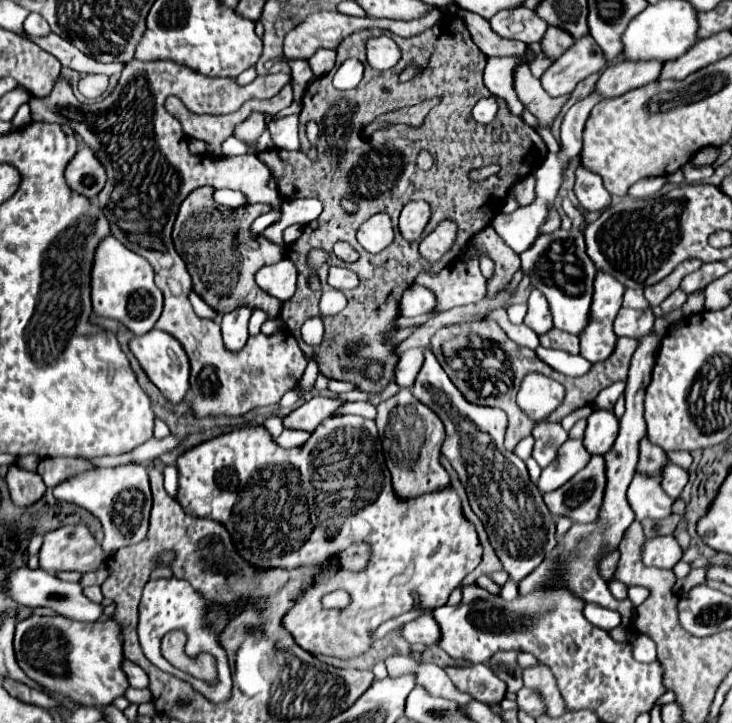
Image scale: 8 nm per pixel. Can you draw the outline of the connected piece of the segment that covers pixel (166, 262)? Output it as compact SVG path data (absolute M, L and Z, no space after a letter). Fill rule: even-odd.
M133 59L131 63L127 63L115 91L111 95L107 95L105 99L101 99L101 101L95 101L95 103L89 103L89 105L79 103L77 97L73 95L73 89L67 85L67 81L61 75L55 79L55 85L53 85L53 89L47 97L29 99L31 119L33 121L51 123L53 117L61 117L59 123L67 123L75 133L79 133L83 137L83 141L95 151L95 155L99 157L103 167L107 169L107 185L99 193L97 201L101 201L103 213L107 215L107 219L111 223L113 237L119 239L127 249L131 249L137 255L145 257L155 269L155 283L157 283L157 287L161 287L161 291L165 295L163 315L161 315L161 319L157 321L155 327L165 329L169 335L173 335L189 355L189 361L191 361L191 391L195 395L193 411L199 417L205 417L205 415L243 415L249 409L279 403L279 399L287 391L291 391L299 385L308 362L305 355L303 355L303 351L299 349L299 343L291 335L249 337L247 345L239 353L229 353L229 349L225 349L225 345L221 343L219 323L211 321L211 319L201 319L201 317L195 315L195 311L191 307L191 301L189 301L189 291L193 289L191 275L187 273L185 261L175 251L173 239L171 239L173 221L177 217L177 209L179 209L181 201L193 189L203 187L203 185L211 185L215 189L243 191L245 197L247 197L247 203L267 203L273 209L281 207L281 197L277 197L277 191L271 191L267 187L267 179L269 179L271 171L255 155L215 159L215 157L209 157L209 155L189 153L189 147L187 147L189 141L187 141L181 125L177 123L175 117L161 115L161 105L165 103L165 99L169 95L177 95L192 113L227 115L227 113L237 111L249 99L271 99L271 97L275 97L281 91L281 87L285 83L289 83L289 79L291 79L291 75L283 75L283 73L271 75L271 73L267 73L265 77L257 77L253 83L249 83L245 87L239 87L233 79L203 77L201 73L195 73L189 67L177 65L173 61L143 63L143 61Z

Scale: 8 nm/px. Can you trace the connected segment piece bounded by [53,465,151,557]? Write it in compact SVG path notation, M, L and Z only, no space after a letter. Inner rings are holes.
M119 465L113 469L89 469L77 473L57 487L53 487L53 495L57 499L75 503L87 511L91 511L103 525L105 539L101 543L103 551L111 557L117 549L125 545L137 545L147 537L149 531L149 511L151 511L151 489L147 469L143 465Z

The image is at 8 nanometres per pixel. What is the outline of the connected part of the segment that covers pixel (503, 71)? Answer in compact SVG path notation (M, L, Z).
M527 47L521 57L489 57L485 67L485 87L491 95L505 99L513 115L521 115L523 103L515 93L515 69L519 63L531 63L535 53Z

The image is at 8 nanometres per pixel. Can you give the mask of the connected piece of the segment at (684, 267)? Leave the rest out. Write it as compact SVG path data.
M691 259L691 261L685 261L681 263L669 277L665 277L663 281L651 285L651 287L645 287L644 296L645 299L652 306L659 306L675 289L679 289L679 283L685 275L697 271L701 267L701 261L697 259Z

